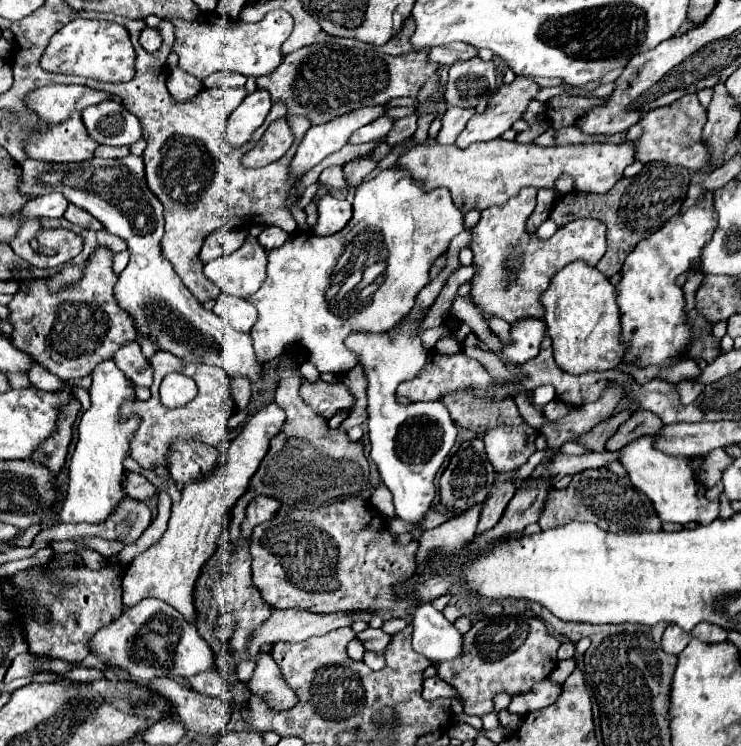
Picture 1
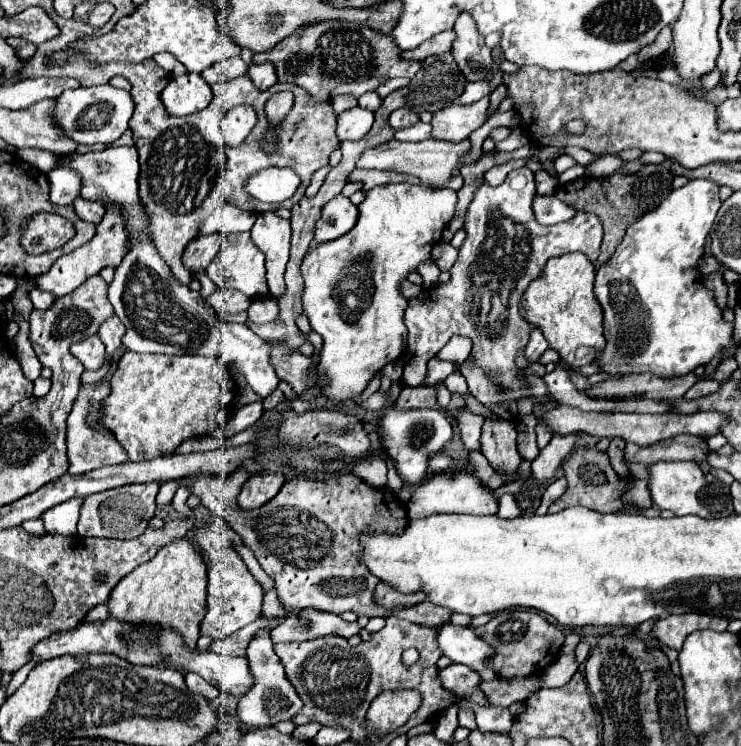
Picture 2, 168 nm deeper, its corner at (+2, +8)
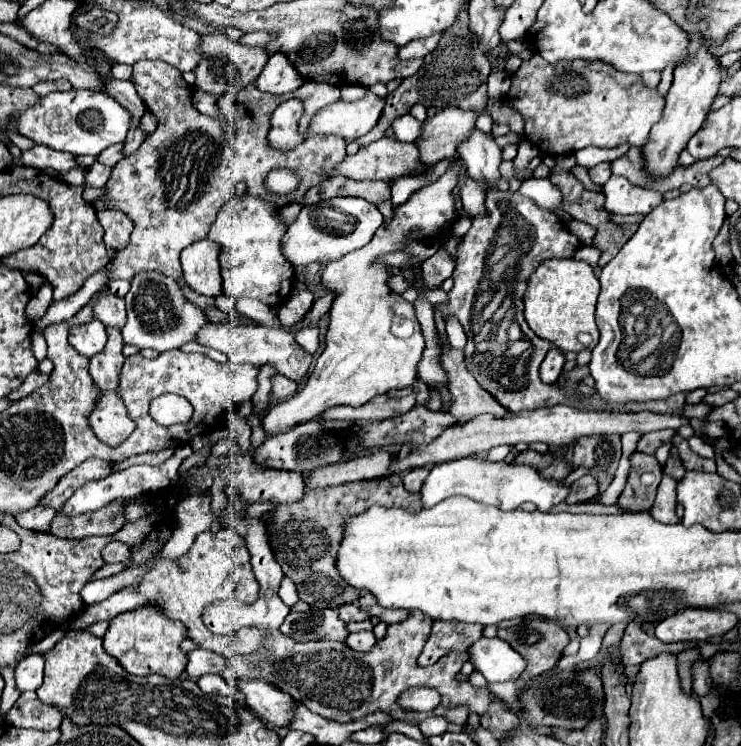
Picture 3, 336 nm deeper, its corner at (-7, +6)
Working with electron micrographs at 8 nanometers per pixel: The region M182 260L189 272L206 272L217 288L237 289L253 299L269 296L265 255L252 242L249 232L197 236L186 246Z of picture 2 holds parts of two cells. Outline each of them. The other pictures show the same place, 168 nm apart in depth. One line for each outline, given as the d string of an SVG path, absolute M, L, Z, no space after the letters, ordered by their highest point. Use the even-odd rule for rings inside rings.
M221 232L207 234L204 237L197 236L185 248L185 254L182 258L185 268L193 273L205 272L214 256L221 251L225 238L226 234Z
M249 232L226 234L221 251L214 256L205 272L209 275L209 280L215 283L217 288L237 289L253 299L269 296L265 255L252 242L252 236Z

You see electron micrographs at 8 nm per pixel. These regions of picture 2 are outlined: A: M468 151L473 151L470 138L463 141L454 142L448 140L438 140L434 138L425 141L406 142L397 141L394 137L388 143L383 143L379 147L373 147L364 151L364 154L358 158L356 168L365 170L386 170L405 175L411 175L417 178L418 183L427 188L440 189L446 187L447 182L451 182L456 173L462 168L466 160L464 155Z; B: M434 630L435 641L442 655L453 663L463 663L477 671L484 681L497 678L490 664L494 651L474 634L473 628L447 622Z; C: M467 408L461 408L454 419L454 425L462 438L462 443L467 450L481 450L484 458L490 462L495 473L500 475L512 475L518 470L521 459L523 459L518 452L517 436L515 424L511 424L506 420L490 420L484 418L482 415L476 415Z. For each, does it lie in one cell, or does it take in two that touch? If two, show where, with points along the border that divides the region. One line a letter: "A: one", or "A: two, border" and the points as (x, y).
A: one
B: one
C: two, border (485, 418), (480, 430), (481, 449)

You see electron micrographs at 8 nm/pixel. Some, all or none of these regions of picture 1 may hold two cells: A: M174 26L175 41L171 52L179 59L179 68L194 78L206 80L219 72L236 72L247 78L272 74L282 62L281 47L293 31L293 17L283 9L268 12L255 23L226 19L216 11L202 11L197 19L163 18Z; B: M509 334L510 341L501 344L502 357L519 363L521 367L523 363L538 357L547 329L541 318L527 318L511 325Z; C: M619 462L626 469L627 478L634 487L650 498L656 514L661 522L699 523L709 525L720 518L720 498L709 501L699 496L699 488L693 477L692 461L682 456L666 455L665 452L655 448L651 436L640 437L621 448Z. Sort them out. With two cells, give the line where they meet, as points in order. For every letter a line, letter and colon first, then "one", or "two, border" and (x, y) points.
A: one
B: one
C: one

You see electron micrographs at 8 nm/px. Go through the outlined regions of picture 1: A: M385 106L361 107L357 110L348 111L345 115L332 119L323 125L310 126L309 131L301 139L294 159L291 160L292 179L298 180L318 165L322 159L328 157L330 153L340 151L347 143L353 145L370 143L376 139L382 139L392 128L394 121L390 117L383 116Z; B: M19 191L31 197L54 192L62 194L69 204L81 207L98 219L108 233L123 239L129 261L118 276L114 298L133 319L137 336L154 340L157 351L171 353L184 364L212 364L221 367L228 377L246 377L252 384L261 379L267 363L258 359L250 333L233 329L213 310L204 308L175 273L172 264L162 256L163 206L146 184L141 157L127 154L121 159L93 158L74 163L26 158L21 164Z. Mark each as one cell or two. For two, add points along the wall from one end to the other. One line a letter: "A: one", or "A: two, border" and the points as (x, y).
A: two, border (383, 116), (364, 123), (347, 139), (347, 142)
B: one

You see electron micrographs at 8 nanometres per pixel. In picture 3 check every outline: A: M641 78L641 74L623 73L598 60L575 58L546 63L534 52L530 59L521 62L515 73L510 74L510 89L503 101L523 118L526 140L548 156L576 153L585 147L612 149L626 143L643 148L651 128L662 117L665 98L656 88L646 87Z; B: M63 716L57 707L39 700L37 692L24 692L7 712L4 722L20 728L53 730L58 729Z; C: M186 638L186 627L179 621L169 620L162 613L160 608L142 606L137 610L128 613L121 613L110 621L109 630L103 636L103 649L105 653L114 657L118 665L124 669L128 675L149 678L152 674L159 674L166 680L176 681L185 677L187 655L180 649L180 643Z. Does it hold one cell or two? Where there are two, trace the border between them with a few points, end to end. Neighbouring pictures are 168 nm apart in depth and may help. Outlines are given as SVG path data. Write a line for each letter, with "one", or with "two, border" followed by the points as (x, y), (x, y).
A: one
B: one
C: one

